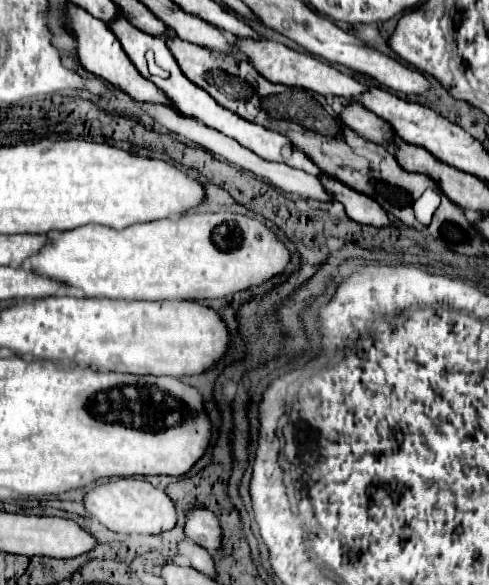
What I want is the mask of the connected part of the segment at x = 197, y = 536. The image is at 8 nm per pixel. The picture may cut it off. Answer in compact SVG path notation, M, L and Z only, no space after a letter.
M208 509L190 511L184 531L194 543L202 545L208 551L220 551L222 549L222 527L220 527L220 521Z

